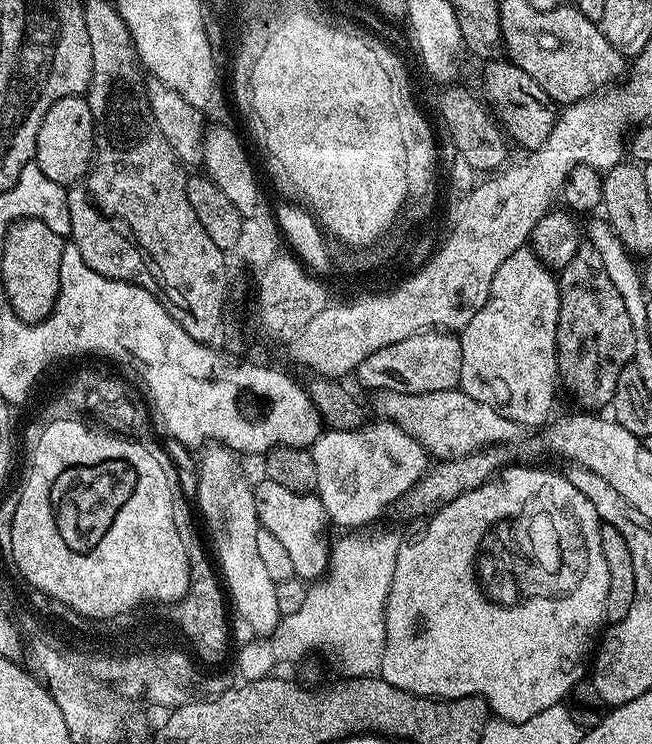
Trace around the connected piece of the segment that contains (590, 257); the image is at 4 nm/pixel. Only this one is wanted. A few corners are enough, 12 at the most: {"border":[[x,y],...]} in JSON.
{"border":[[584,242],[558,272],[556,370],[604,410],[636,355],[622,294]]}

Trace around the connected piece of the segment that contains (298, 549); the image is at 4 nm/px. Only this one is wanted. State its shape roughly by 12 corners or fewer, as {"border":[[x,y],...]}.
{"border":[[267,478],[256,516],[312,582],[328,569],[330,521],[319,496]]}

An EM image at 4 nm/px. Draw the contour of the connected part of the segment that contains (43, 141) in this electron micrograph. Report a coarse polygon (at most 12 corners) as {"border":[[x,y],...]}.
{"border":[[63,96],[38,126],[34,163],[71,186],[94,163],[96,123]]}

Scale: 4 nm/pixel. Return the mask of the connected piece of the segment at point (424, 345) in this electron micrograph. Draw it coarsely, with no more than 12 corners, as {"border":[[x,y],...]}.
{"border":[[415,332],[356,367],[371,390],[459,388],[460,337]]}

